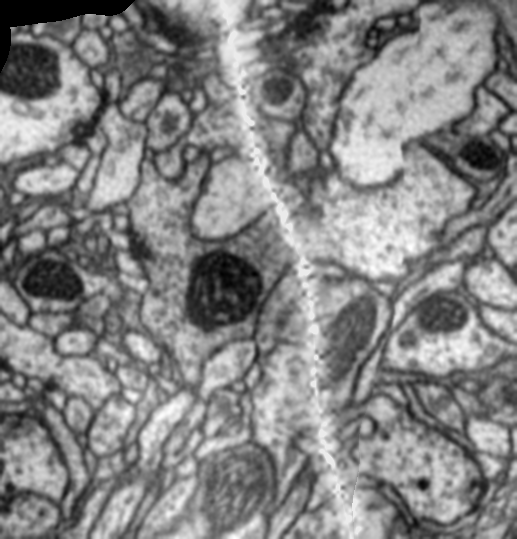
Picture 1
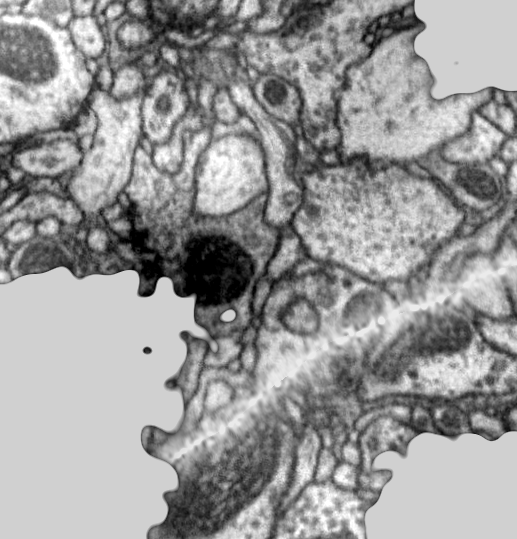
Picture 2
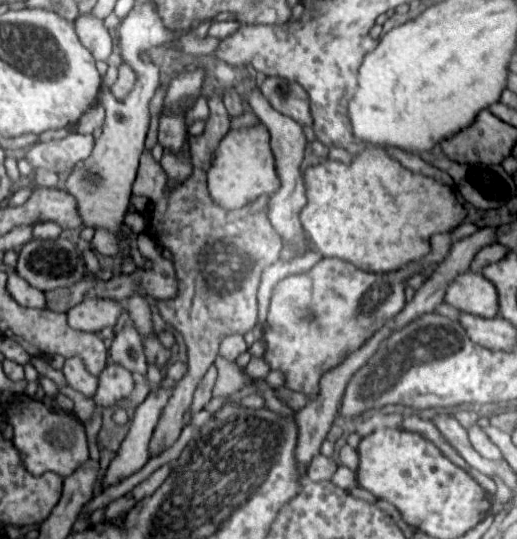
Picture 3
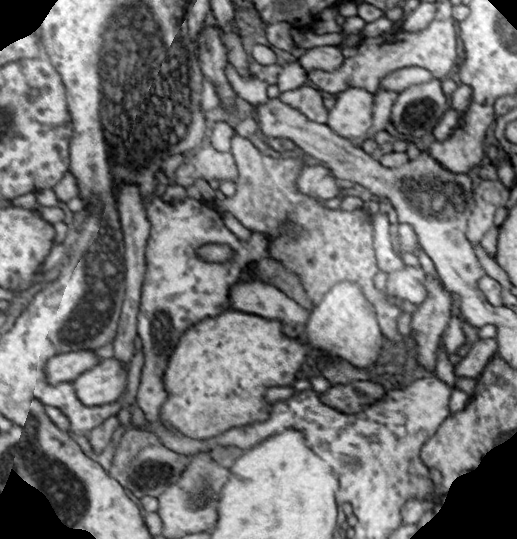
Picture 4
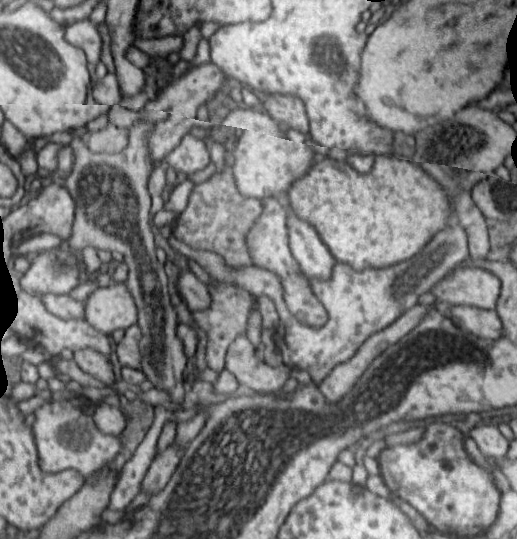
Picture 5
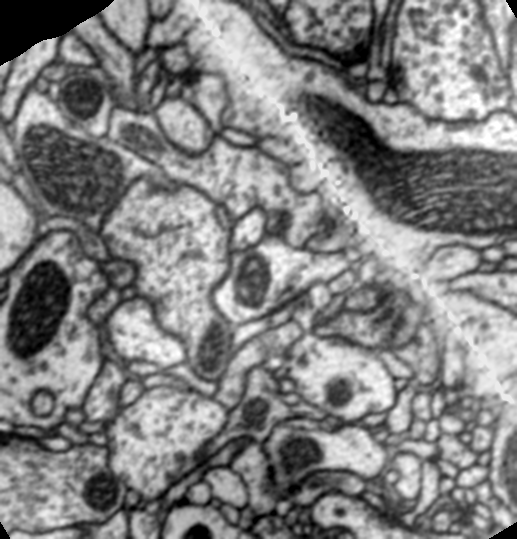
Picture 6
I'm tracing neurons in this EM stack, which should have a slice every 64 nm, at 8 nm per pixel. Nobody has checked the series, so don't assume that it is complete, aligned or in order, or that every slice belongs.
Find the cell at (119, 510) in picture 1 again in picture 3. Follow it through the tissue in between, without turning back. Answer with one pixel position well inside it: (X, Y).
(133, 457)

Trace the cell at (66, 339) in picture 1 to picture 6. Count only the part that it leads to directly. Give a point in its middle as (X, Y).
(349, 380)

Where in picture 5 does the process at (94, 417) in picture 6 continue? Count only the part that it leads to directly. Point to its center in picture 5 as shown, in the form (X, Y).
(178, 104)

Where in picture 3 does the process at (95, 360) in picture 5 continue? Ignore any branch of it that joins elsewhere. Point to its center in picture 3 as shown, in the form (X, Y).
(80, 380)

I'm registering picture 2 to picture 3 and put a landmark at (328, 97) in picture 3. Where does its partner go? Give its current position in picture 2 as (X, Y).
(321, 100)

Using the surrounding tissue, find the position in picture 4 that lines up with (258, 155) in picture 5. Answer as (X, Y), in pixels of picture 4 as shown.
(355, 328)

